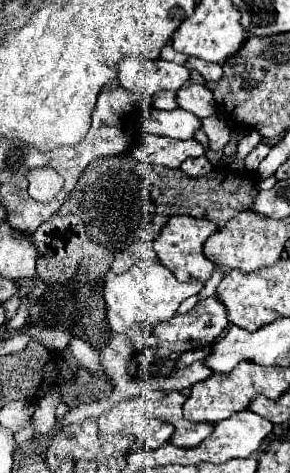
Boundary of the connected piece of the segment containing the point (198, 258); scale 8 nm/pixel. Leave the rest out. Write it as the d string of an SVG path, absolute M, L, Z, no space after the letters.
M189 215L183 217L171 217L167 225L163 227L161 235L155 239L155 253L159 263L163 263L171 273L183 275L187 279L197 279L205 283L213 273L213 263L205 259L203 255L203 243L207 237L211 237L219 227L207 219L195 219Z

